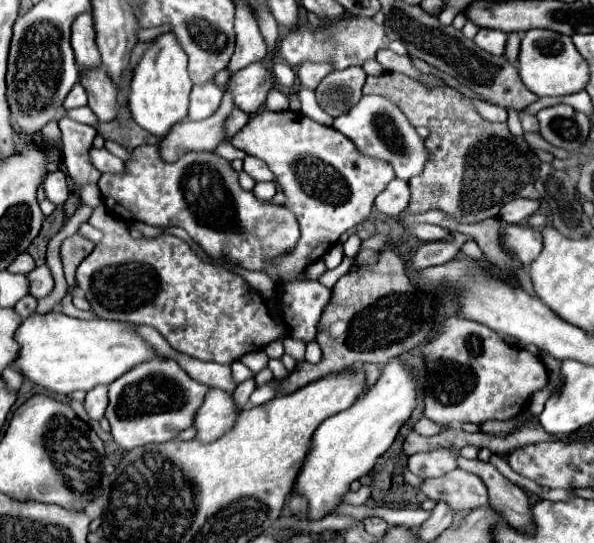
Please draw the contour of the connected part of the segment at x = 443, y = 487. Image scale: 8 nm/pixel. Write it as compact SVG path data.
M454 469L444 477L426 479L420 491L436 501L446 501L458 517L464 517L476 507L488 505L488 489L474 473Z

